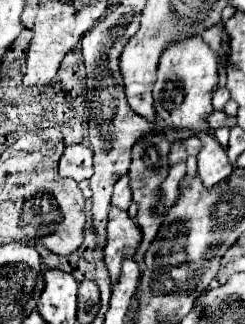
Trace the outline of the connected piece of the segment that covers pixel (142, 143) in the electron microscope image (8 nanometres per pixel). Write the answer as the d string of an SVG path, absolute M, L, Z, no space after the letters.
M157 130L155 134L145 134L139 142L135 142L135 146L133 146L133 150L131 150L133 160L131 160L131 166L129 166L129 186L131 186L131 192L133 192L133 200L135 200L137 206L139 206L137 226L139 226L141 232L143 232L143 242L141 242L141 246L139 246L139 252L135 254L135 260L137 260L137 262L143 260L143 254L147 252L147 248L149 248L151 240L155 238L157 228L159 228L159 224L161 224L161 218L155 216L155 214L151 212L151 208L153 208L153 204L155 204L155 200L157 200L155 194L157 194L161 182L165 180L165 176L167 176L167 172L169 172L169 166L167 166L167 152L169 152L169 148L171 148L171 144L169 144L169 140L165 138L165 132Z

